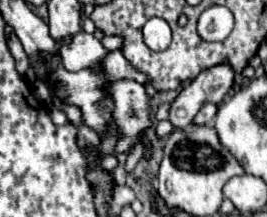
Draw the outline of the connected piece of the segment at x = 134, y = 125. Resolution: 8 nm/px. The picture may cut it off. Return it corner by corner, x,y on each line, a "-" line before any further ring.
117,80
117,82
107,82
105,84
105,92
109,94
113,108
111,108
111,128
115,132
115,154
127,154
131,152
137,144
143,146
143,150
151,150
151,140
149,136
143,136
149,128
153,128
153,108
151,108
151,98
145,90
143,84
133,82
133,80

